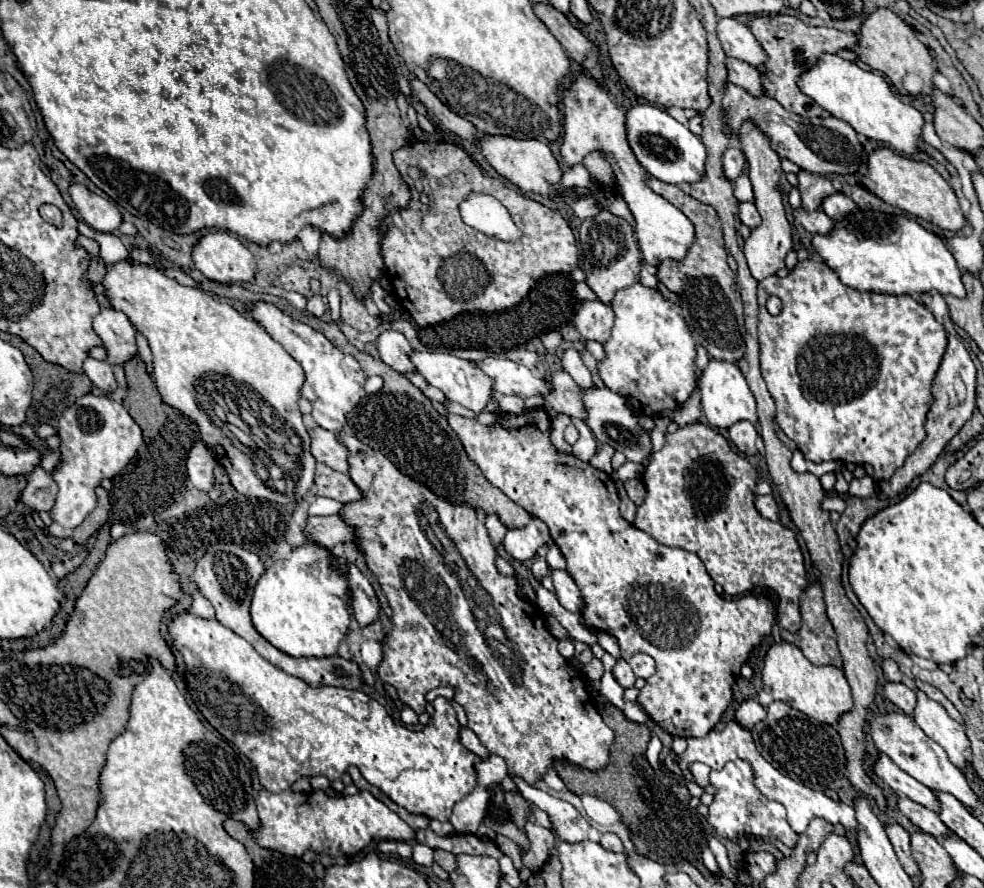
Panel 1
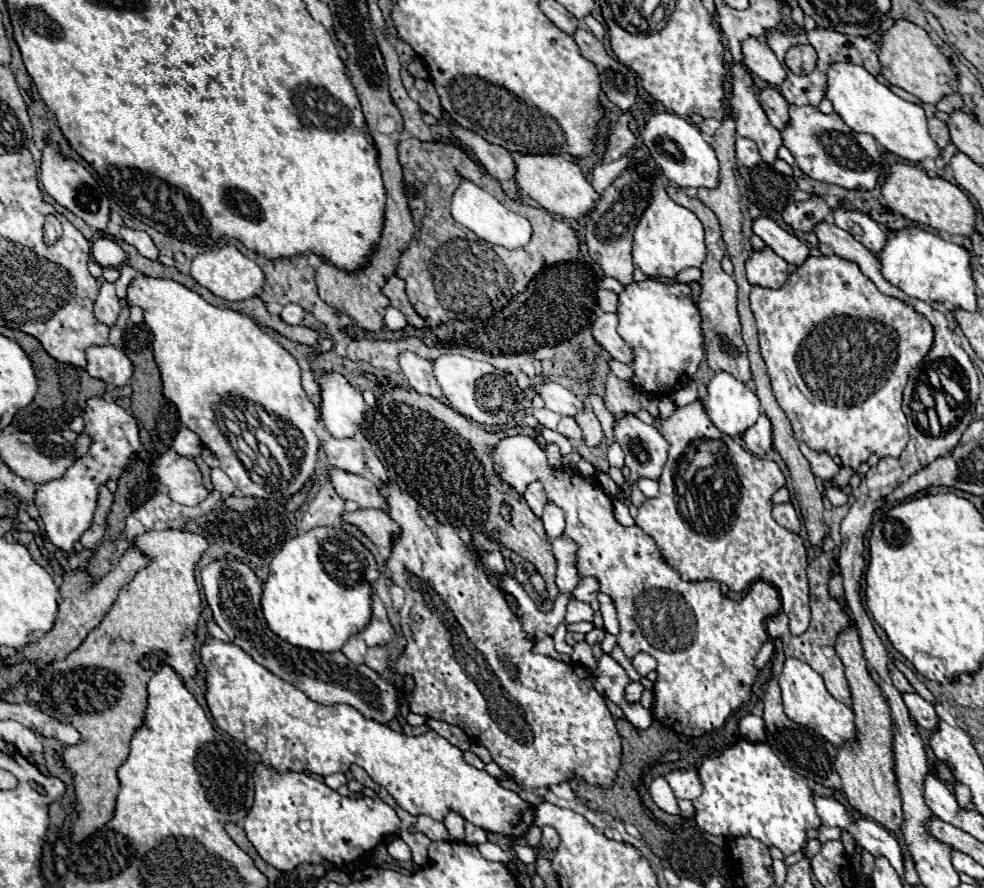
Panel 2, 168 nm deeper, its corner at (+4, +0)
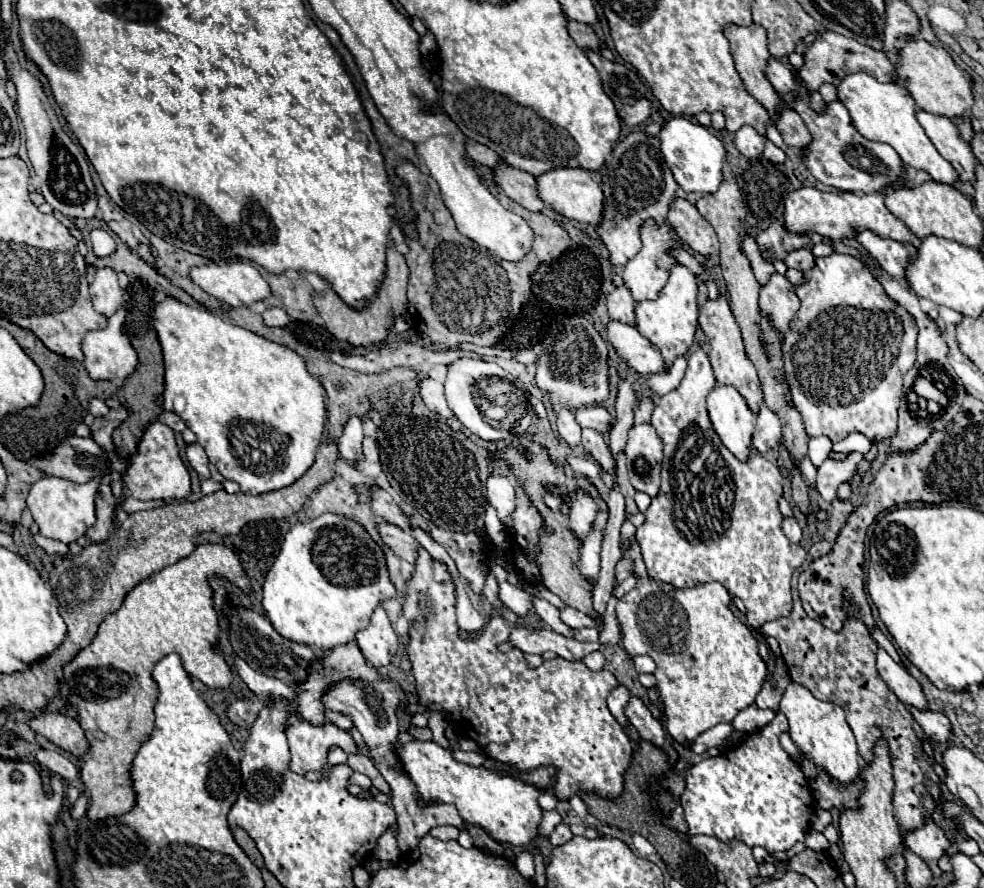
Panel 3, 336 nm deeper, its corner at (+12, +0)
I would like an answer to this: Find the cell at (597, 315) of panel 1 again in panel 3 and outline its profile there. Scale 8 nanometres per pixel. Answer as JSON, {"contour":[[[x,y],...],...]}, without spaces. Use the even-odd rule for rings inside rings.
{"contour":[[[610,321],[608,323],[608,339],[612,347],[618,351],[622,359],[630,363],[632,369],[636,369],[642,375],[656,375],[656,373],[668,373],[670,365],[664,361],[658,347],[638,333],[636,327]]]}

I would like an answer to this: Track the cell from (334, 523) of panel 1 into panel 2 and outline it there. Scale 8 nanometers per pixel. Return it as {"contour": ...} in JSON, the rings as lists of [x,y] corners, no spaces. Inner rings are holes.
{"contour":[[[358,509],[354,513],[342,513],[342,519],[358,527],[374,545],[390,549],[392,535],[400,533],[400,527],[380,509]]]}

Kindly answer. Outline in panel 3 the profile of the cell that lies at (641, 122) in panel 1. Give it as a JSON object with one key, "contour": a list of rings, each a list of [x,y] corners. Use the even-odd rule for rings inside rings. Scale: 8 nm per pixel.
{"contour":[[[672,117],[666,121],[666,125],[660,131],[662,141],[662,153],[666,165],[672,169],[676,183],[686,191],[696,193],[714,193],[718,191],[720,183],[724,181],[724,161],[726,161],[726,149],[724,143],[704,125],[694,123],[684,117]]]}

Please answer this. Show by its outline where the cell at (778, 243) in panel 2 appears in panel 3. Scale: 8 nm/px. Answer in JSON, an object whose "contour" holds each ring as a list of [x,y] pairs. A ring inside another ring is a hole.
{"contour":[[[798,249],[798,251],[792,251],[788,257],[786,257],[786,265],[788,267],[794,267],[794,269],[800,269],[800,271],[808,271],[814,267],[814,261],[816,257],[812,255],[812,251],[808,249]]]}

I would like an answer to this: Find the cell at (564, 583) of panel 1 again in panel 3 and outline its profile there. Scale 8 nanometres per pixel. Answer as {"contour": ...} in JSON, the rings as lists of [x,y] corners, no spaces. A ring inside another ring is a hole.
{"contour":[[[566,607],[562,613],[560,613],[562,621],[572,627],[572,629],[582,629],[582,627],[594,627],[596,623],[592,621],[592,617],[588,617],[586,613],[580,613],[578,609],[572,609],[572,607]]]}

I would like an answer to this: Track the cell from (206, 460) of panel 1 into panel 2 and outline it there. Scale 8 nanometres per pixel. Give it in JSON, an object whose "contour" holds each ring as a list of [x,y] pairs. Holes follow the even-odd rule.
{"contour":[[[180,429],[176,439],[174,439],[174,445],[172,449],[182,455],[182,457],[188,457],[188,459],[196,459],[202,455],[202,443],[200,439],[196,437],[196,433],[192,433],[190,429]]]}

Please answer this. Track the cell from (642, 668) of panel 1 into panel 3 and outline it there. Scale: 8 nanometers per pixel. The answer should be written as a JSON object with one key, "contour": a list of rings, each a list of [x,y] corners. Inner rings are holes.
{"contour":[[[642,655],[642,657],[634,657],[634,667],[638,673],[654,673],[656,671],[656,663],[652,657]]]}

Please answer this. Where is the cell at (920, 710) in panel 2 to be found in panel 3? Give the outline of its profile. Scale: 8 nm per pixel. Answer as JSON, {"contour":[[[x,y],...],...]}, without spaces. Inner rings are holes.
{"contour":[[[906,707],[914,719],[922,725],[926,737],[930,741],[936,741],[936,743],[946,743],[952,735],[952,725],[948,721],[948,717],[944,713],[936,713],[936,711],[918,711],[918,709],[912,709],[912,707]]]}

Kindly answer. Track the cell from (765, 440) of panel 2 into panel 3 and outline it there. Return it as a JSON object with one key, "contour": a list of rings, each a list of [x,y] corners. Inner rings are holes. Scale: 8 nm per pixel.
{"contour":[[[762,407],[758,413],[758,423],[756,423],[756,437],[752,437],[752,445],[760,451],[766,453],[774,449],[782,439],[782,427],[780,427],[780,417],[770,411],[768,407]]]}

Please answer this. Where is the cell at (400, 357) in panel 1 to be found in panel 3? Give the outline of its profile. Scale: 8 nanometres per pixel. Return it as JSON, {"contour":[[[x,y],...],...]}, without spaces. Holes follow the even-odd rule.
{"contour":[[[424,377],[420,381],[420,397],[424,399],[426,407],[432,413],[440,415],[442,419],[452,419],[454,417],[454,413],[450,411],[448,403],[446,403],[446,397],[444,397],[444,385],[434,381],[432,377]]]}

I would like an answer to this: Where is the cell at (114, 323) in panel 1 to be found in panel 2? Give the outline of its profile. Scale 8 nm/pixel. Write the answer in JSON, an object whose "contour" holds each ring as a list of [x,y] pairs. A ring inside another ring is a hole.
{"contour":[[[104,281],[104,285],[100,287],[100,295],[94,303],[94,317],[102,325],[114,327],[118,321],[118,315],[120,315],[120,303],[118,303],[118,297],[114,293],[114,285]]]}

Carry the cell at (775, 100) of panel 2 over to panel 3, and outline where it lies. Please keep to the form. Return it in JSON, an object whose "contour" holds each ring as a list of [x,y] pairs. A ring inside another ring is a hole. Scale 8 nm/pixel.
{"contour":[[[792,109],[780,111],[780,121],[776,121],[774,125],[782,133],[784,143],[792,149],[808,149],[808,145],[812,143],[812,133],[808,131],[802,117]]]}

